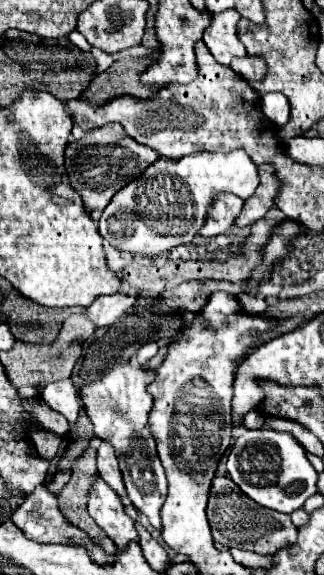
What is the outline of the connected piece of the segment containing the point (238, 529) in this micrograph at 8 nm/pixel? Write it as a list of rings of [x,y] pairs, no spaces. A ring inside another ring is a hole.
[[[228,475],[212,477],[206,515],[208,515],[214,541],[222,543],[224,547],[238,547],[238,549],[254,551],[260,555],[272,555],[276,549],[282,549],[284,545],[292,545],[298,533],[296,525],[290,521],[290,515],[256,505],[250,497],[246,497],[236,487],[236,483]]]

